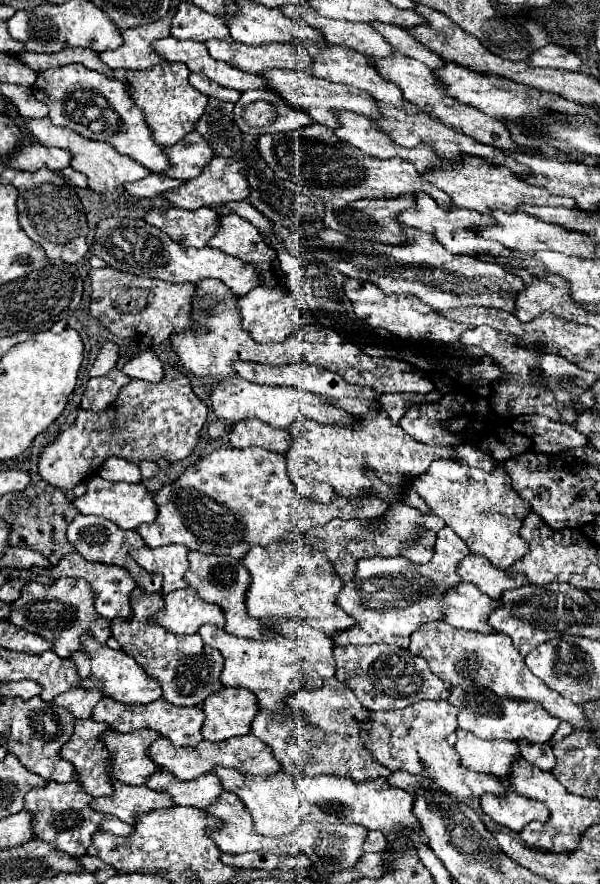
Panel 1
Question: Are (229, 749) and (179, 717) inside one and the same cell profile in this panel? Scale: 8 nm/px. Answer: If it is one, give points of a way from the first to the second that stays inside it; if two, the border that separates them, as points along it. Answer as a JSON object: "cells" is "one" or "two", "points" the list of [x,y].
{"cells":"two","points":[[160,736],[166,737],[176,748],[184,746],[197,746],[197,743],[200,743],[204,738]]}

